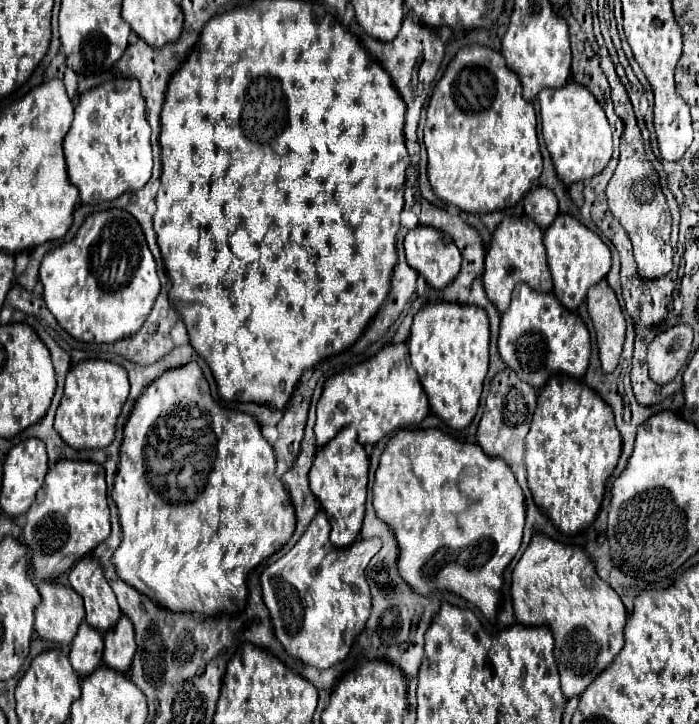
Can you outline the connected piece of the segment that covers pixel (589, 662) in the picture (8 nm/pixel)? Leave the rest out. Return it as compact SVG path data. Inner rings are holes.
M536 532L512 572L512 602L520 624L546 624L550 628L566 698L580 696L622 650L626 608L620 596L594 572L592 560L578 546L560 544Z

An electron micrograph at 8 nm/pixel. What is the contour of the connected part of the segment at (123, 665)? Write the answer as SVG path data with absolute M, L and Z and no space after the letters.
M120 616L120 620L104 634L104 664L118 672L126 672L134 652L134 626L128 616Z

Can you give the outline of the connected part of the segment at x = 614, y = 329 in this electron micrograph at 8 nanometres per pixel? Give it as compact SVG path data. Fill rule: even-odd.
M602 280L590 288L586 304L596 330L602 370L614 372L614 368L620 362L626 336L626 320L618 304L618 298L608 286L608 282Z

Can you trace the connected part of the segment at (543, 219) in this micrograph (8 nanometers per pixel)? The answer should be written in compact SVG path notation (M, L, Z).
M536 188L524 198L524 212L546 230L558 214L558 200L550 188Z

